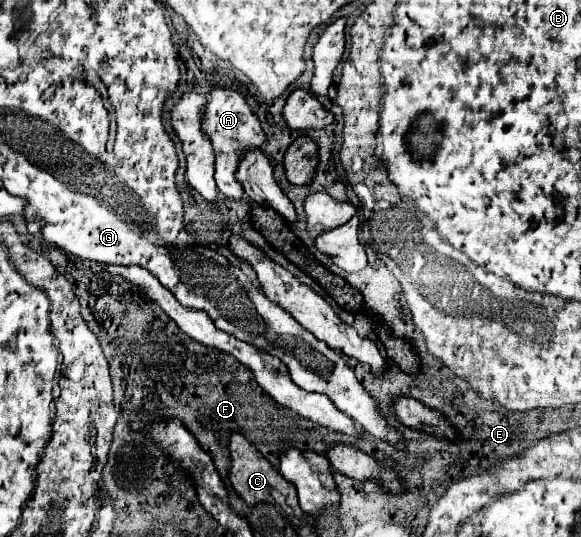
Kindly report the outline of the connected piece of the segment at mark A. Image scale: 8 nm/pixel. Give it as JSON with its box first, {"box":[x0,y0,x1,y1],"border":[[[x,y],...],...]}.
{"box":[203,87,267,199],"border":[[[215,87],[207,99],[209,99],[207,119],[203,119],[203,129],[211,137],[211,143],[215,149],[215,181],[217,181],[217,187],[225,197],[243,199],[245,191],[241,189],[241,183],[237,183],[237,179],[235,179],[237,163],[241,161],[241,155],[245,155],[245,151],[263,149],[267,143],[267,137],[261,129],[257,115],[249,109],[247,101],[237,91]]]}

